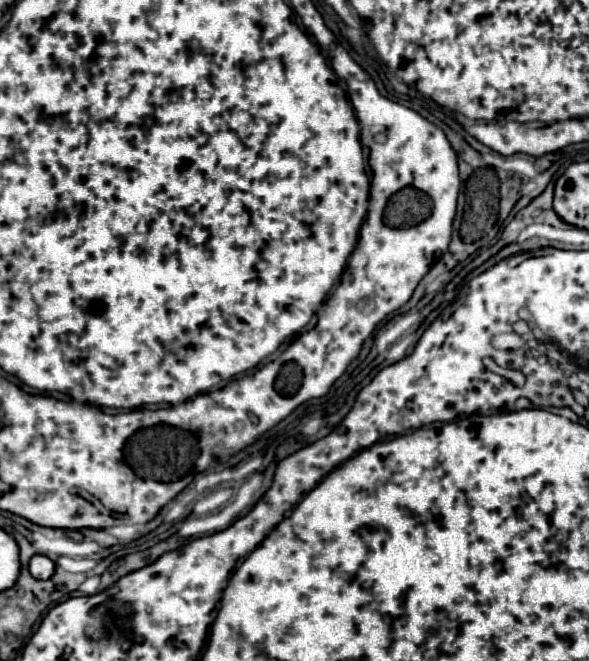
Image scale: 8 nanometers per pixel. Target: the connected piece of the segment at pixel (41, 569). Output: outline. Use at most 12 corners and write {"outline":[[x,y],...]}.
{"outline":[[33,556],[29,572],[33,578],[49,580],[55,562],[47,556]]}

